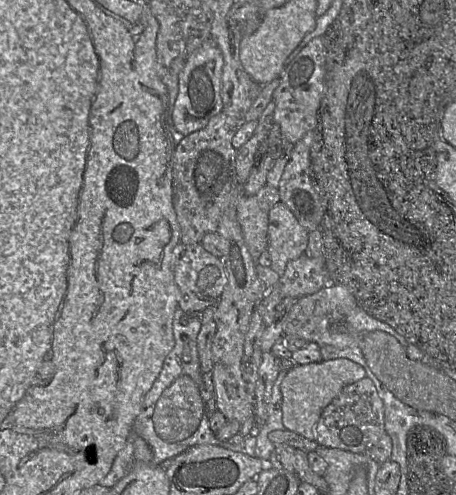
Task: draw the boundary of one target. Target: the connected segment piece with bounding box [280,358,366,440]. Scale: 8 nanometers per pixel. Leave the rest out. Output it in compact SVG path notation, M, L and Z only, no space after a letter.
M345 358L322 360L297 365L287 371L281 382L282 421L286 430L295 432L309 440L316 440L316 426L324 408L342 389L366 377L365 369Z

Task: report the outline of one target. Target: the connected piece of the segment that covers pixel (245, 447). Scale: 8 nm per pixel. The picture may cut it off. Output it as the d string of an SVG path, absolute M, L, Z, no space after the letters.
M184 315L174 318L175 345L166 357L152 388L146 394L141 412L133 424L132 432L142 437L150 446L153 463L156 465L162 465L164 461L173 459L187 449L202 444L217 445L234 452L255 456L255 435L245 437L240 445L232 445L228 441L218 440L210 428L207 401L211 393L206 391L202 378L197 347L197 337L201 326L199 316Z

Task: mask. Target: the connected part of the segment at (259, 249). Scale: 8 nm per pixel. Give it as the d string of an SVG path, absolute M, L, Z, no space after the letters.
M265 185L255 195L252 195L252 196L247 196L247 195L243 194L242 187L241 187L241 195L236 204L237 220L241 226L243 237L244 237L247 247L248 247L248 250L249 250L252 258L256 262L258 262L258 258L260 257L262 252L267 250L269 212L279 202L280 202L279 190L275 187Z

